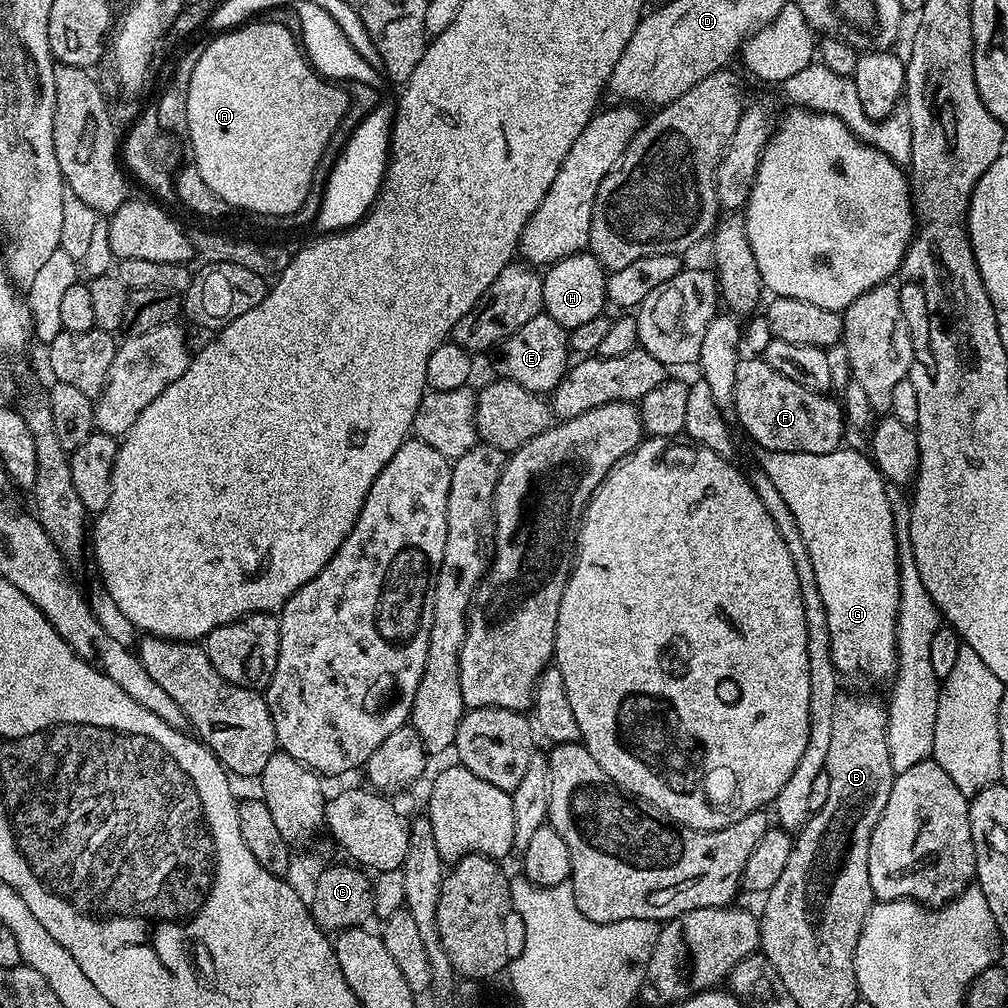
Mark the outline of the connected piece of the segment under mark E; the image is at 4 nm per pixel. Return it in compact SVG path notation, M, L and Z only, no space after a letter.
M541 314L530 318L526 326L507 336L499 344L496 354L496 368L500 371L497 373L503 379L518 382L518 386L537 394L550 394L570 367L568 332L561 324L554 322L554 318Z

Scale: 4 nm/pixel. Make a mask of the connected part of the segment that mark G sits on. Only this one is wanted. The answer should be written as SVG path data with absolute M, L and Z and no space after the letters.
M841 446L835 448L833 452L826 454L802 454L801 452L769 452L767 450L759 453L759 471L774 482L778 494L782 494L782 499L786 501L786 506L790 506L790 514L794 514L794 519L798 522L798 530L802 530L802 542L806 542L806 550L810 550L810 562L814 562L814 582L818 582L818 594L822 594L822 606L826 606L826 622L830 622L830 646L832 647L832 657L837 673L841 677L849 676L852 680L888 680L891 681L896 674L896 619L898 618L898 602L900 601L900 579L898 570L898 546L896 545L896 516L892 513L892 500L888 497L890 491L879 470L867 455L855 452L852 448Z

